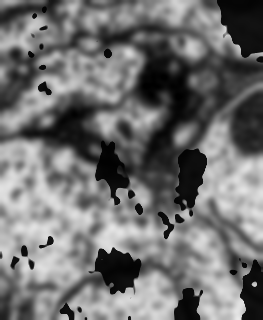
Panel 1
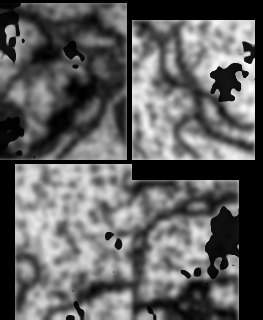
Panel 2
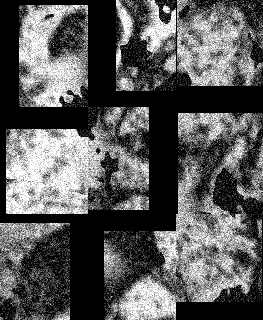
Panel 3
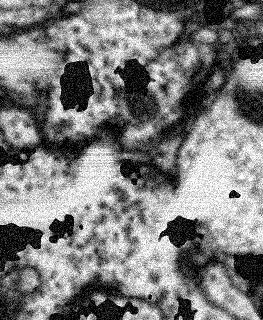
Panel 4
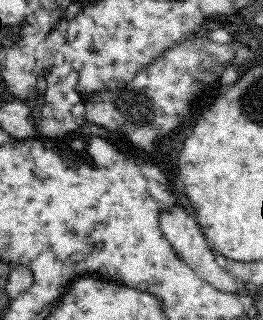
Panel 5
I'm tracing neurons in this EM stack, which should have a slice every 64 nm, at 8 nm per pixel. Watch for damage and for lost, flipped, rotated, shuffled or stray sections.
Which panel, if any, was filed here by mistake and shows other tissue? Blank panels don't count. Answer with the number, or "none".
3

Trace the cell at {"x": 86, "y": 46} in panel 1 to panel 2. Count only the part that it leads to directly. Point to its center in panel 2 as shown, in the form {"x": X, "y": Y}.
{"x": 195, "y": 207}

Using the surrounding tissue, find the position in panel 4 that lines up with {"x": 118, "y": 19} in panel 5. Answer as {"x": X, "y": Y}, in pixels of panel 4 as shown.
{"x": 119, "y": 20}

